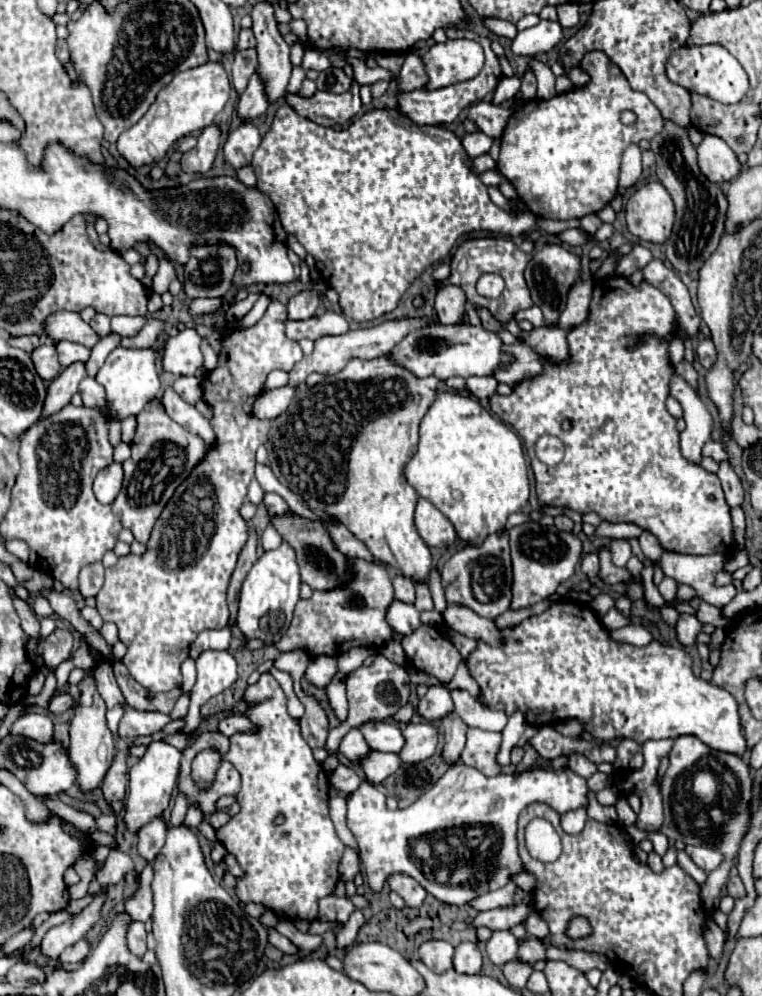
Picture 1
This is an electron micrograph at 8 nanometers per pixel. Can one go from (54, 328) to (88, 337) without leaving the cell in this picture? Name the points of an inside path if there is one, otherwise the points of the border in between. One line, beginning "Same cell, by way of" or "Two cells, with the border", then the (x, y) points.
Same cell, by way of (72, 327)

